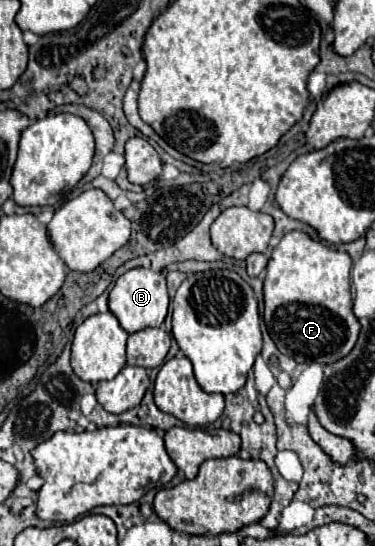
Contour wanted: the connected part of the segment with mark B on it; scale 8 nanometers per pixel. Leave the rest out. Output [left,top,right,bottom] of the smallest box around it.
[109,268,169,334]

